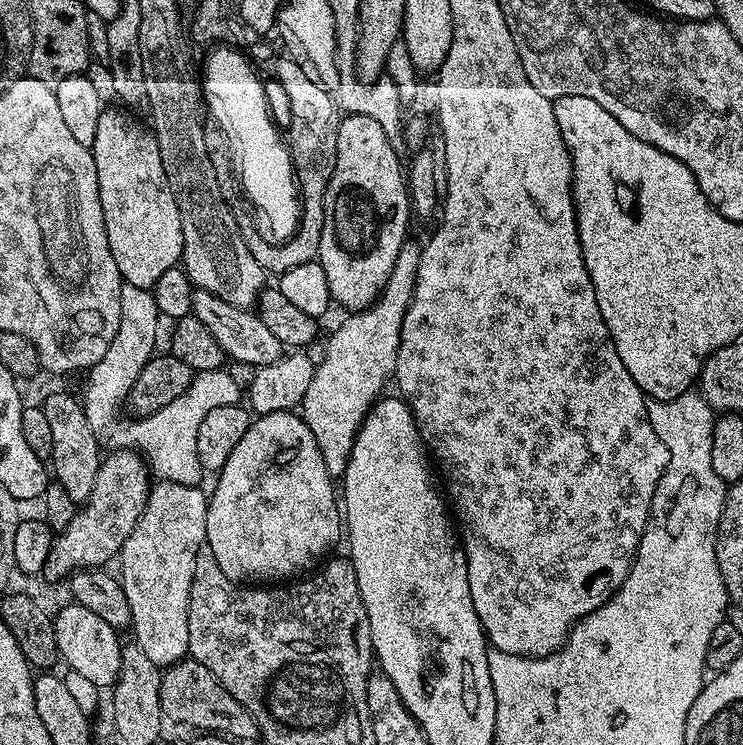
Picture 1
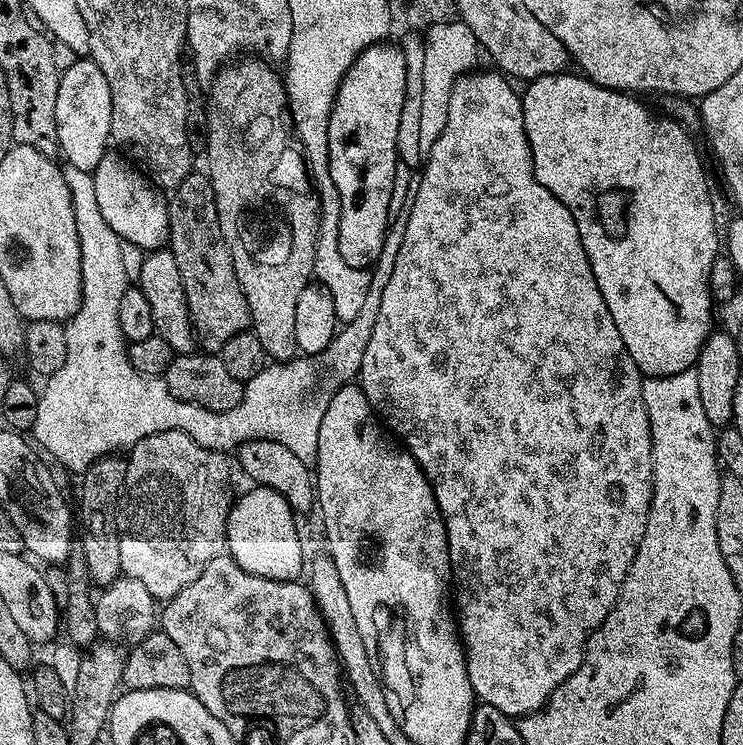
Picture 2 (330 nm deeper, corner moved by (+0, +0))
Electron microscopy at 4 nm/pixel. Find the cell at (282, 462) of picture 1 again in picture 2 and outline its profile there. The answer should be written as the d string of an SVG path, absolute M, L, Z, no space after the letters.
M252 486L252 489L245 494L244 497L237 499L232 507L228 509L228 543L226 545L227 555L231 556L234 562L238 562L238 566L242 566L244 572L254 574L258 578L270 578L271 580L295 580L301 579L300 571L302 573L306 568L306 554L304 556L304 548L300 545L300 532L296 529L296 520L298 520L297 513L293 512L292 507L286 502L286 498L282 498L282 494L278 494L272 488L263 486Z

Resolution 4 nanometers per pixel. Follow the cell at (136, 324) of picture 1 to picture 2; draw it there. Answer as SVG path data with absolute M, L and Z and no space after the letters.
M64 168L64 177L70 186L72 205L74 206L74 222L78 222L78 238L82 250L82 302L72 319L64 324L66 330L66 362L62 370L47 377L48 384L42 388L38 418L30 429L36 435L35 443L49 457L53 456L64 468L75 474L82 474L96 460L103 456L119 453L119 448L131 450L142 438L150 438L154 434L162 434L166 430L178 430L182 434L190 434L198 446L206 446L215 452L231 453L237 446L247 440L277 440L282 442L302 462L312 466L318 454L318 429L322 426L322 418L326 414L326 406L334 392L343 384L355 381L360 374L362 354L366 354L366 345L370 343L370 334L374 334L374 322L378 322L378 309L382 306L382 293L394 274L394 262L398 262L398 250L402 250L402 238L406 234L406 222L410 222L410 210L414 206L415 191L406 192L406 204L402 216L398 220L389 219L388 232L384 235L382 254L376 259L371 269L372 281L366 295L362 310L352 321L345 323L337 331L336 337L330 342L328 349L320 353L318 363L312 358L293 358L283 362L272 362L260 373L244 384L244 397L234 410L211 412L202 406L194 406L194 402L182 402L170 394L166 382L159 376L147 376L131 365L128 357L128 344L118 326L118 309L122 302L122 294L130 286L128 268L124 265L125 245L120 236L110 230L106 218L102 218L102 209L98 206L98 197L94 194L94 178L91 172L83 172L77 168Z

